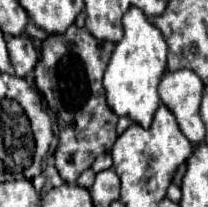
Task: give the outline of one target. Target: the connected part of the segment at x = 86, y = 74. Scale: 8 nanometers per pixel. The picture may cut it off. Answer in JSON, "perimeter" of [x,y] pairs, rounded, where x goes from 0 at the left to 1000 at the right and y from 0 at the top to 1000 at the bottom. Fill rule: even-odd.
{"perimeter":[[[346,121],[308,169],[240,169],[202,208],[202,285],[163,333],[163,411],[202,449],[231,527],[269,556],[288,623],[279,720],[260,739],[288,855],[356,894],[385,836],[462,778],[471,749],[529,739],[558,681],[567,565],[519,527],[490,420],[490,362],[529,295],[548,208],[471,198],[413,140]]]}

